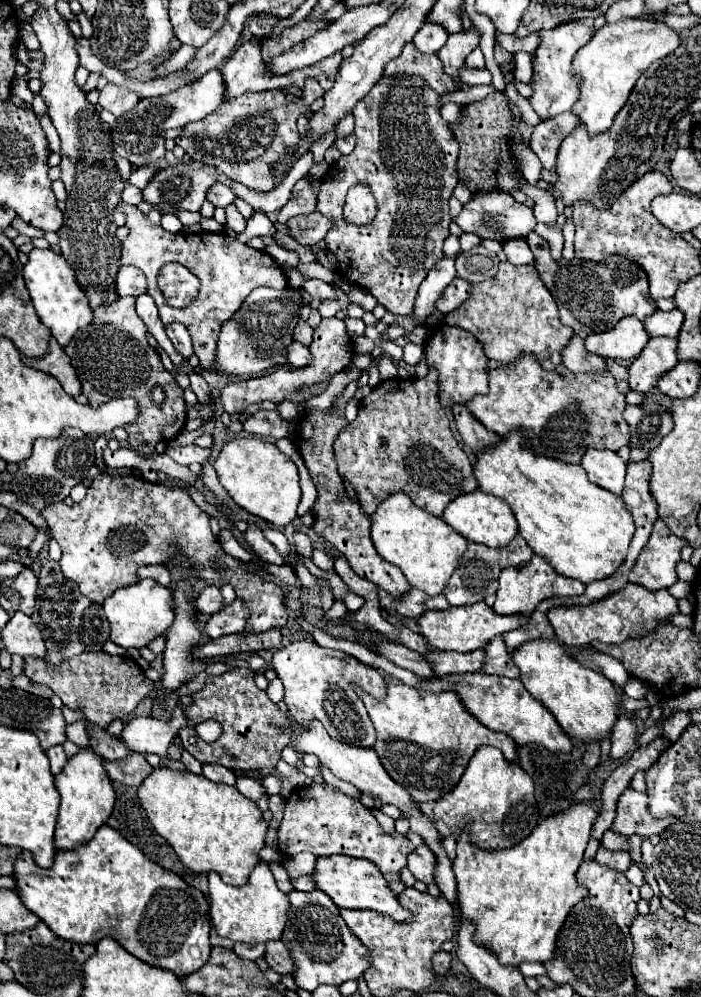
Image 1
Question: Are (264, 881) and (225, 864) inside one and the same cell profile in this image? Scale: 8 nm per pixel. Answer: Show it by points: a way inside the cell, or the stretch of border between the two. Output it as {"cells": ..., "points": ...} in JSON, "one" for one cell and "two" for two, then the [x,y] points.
{"cells":"two","points":[[207,873],[214,871],[219,874],[219,877],[222,877],[226,884],[240,887],[248,881],[259,859]]}

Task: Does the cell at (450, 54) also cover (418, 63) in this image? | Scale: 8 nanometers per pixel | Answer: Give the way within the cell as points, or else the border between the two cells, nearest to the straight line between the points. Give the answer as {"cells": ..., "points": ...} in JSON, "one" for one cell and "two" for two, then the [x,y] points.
{"cells":"two","points":[[438,53],[440,60],[442,60],[443,62],[443,71],[446,72],[446,74],[449,74],[449,77],[457,79]]}

